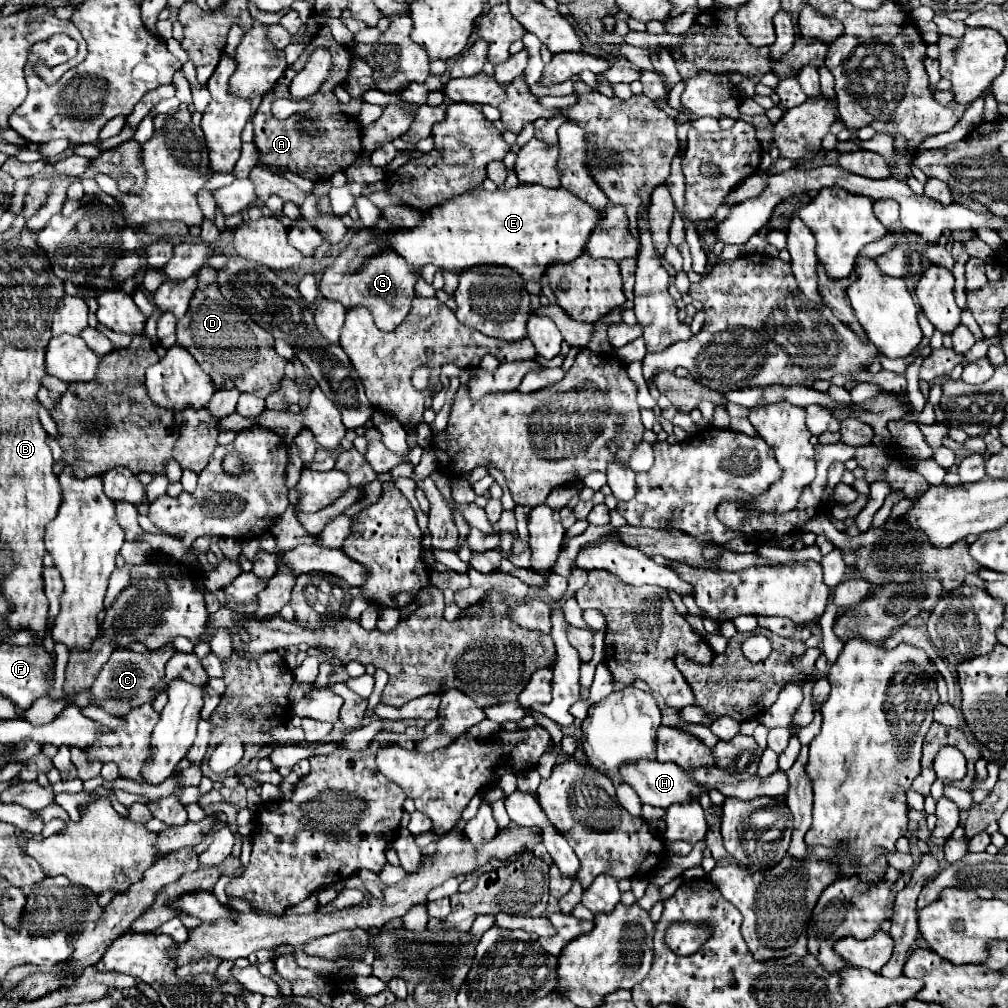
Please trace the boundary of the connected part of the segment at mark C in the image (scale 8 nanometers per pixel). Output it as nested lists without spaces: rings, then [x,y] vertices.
[[[166,645],[156,651],[134,653],[134,651],[114,651],[110,661],[102,667],[100,675],[92,685],[92,699],[96,705],[104,707],[110,715],[120,715],[120,711],[128,711],[126,707],[140,707],[146,701],[152,701],[154,695],[150,687],[154,687],[164,677],[164,665],[174,655],[174,647]]]

